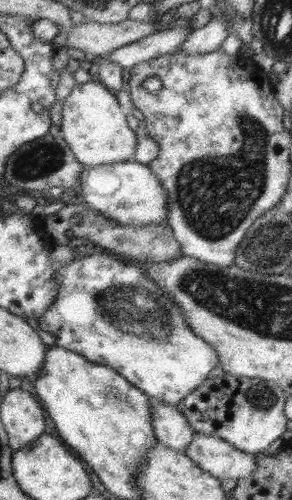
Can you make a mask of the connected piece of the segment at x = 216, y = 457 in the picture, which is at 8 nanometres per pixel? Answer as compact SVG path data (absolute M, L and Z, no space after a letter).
M195 432L192 440L184 447L189 457L201 470L217 479L245 479L255 471L255 457L235 450L226 441L212 435Z

